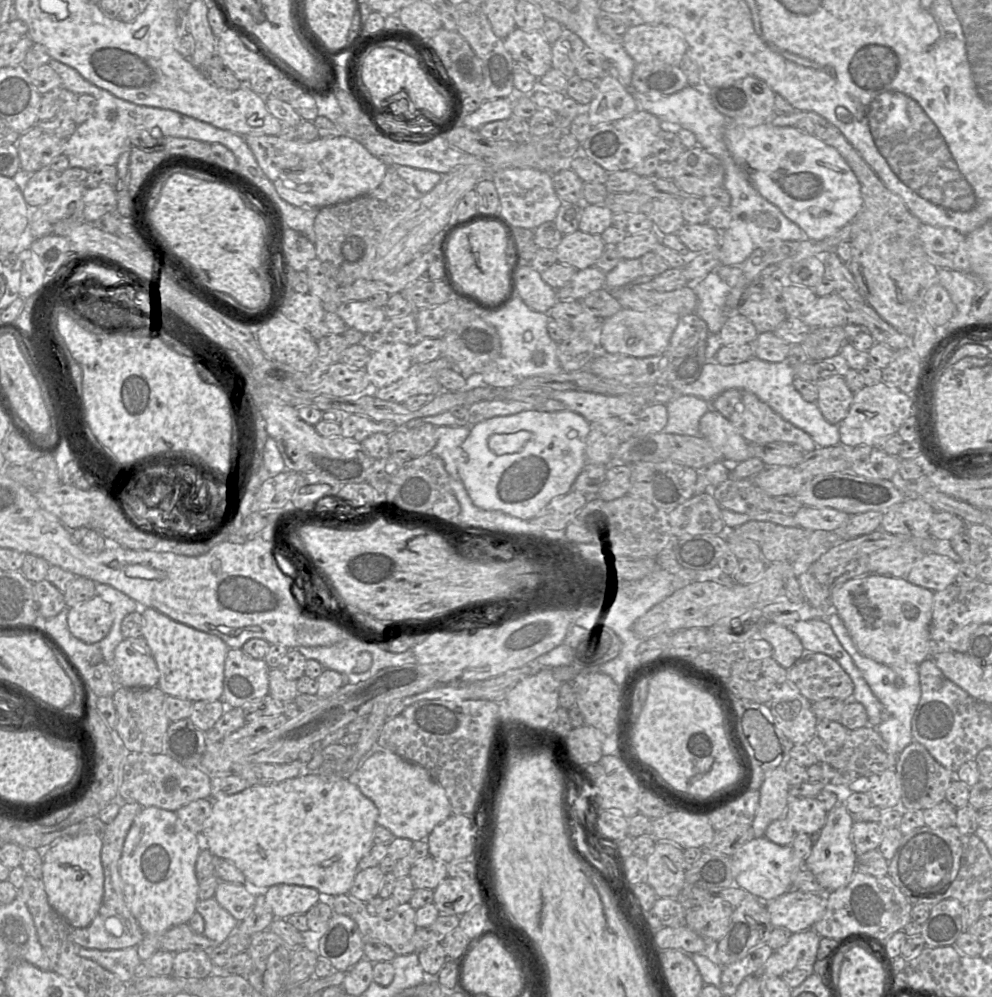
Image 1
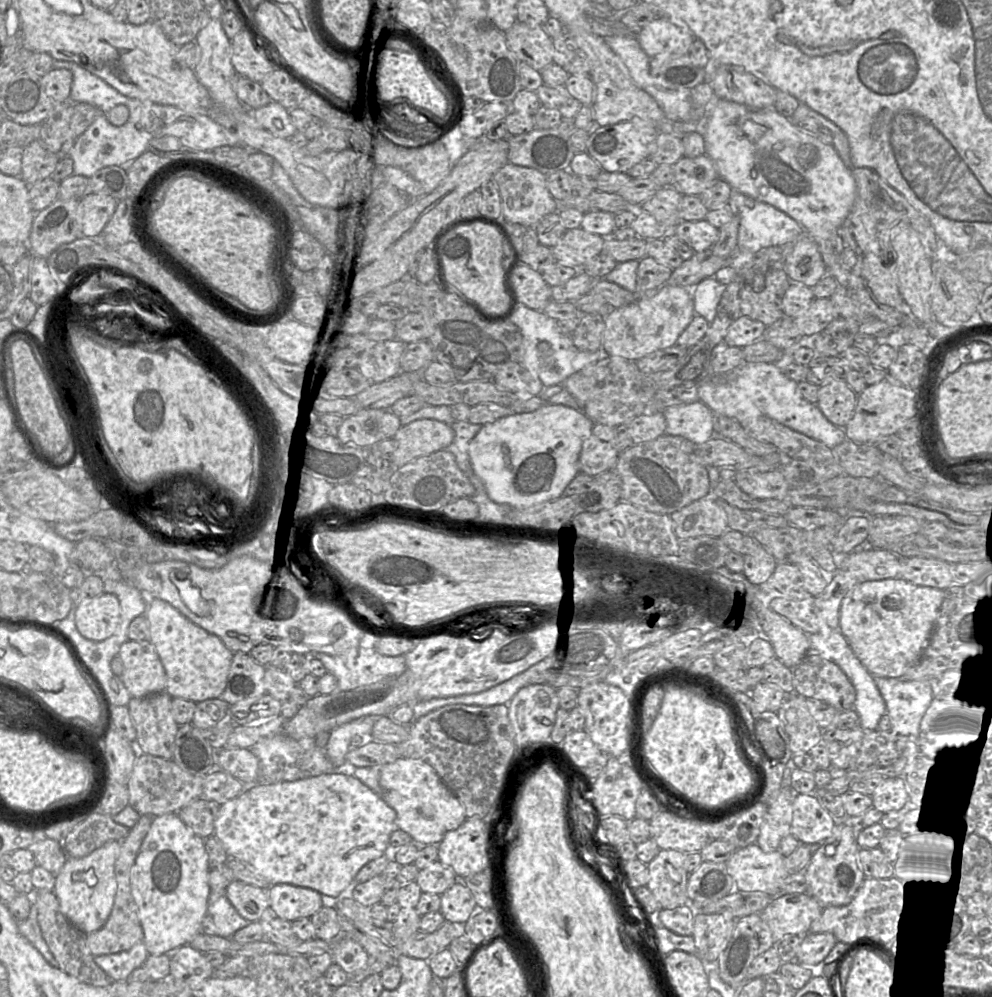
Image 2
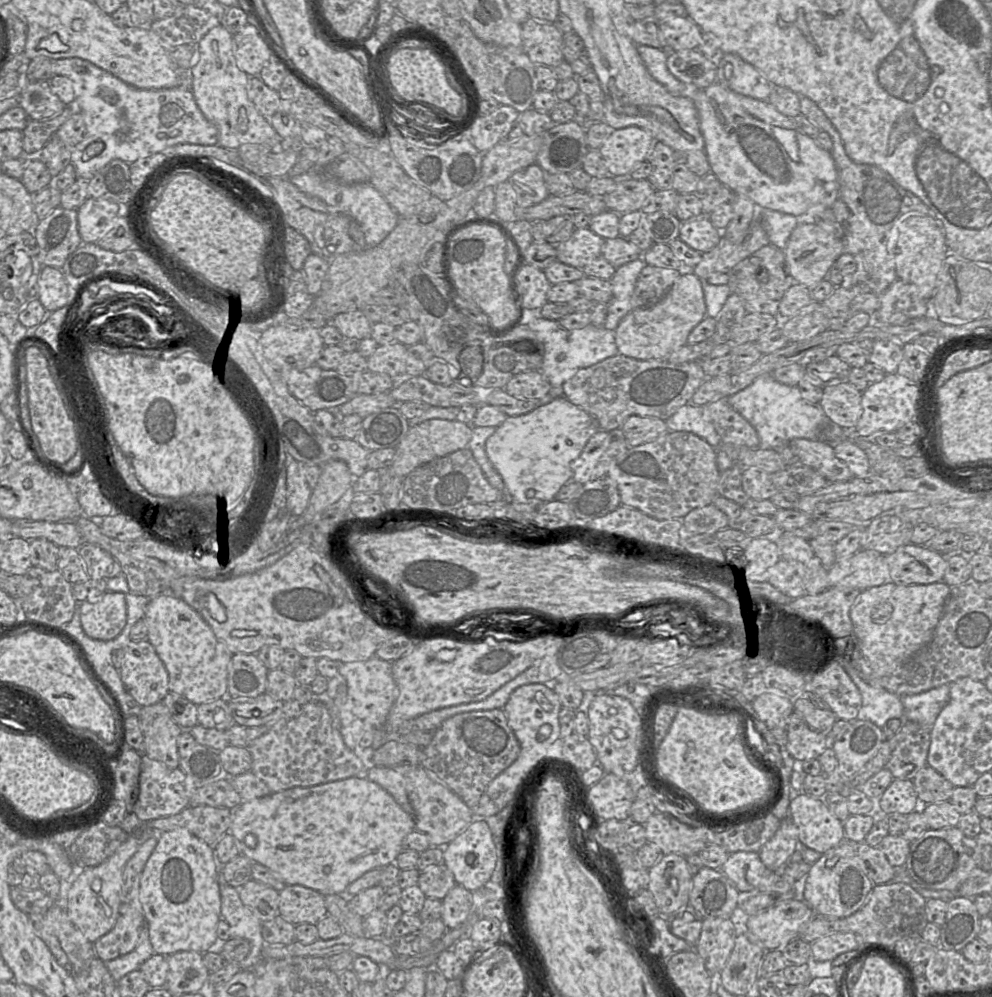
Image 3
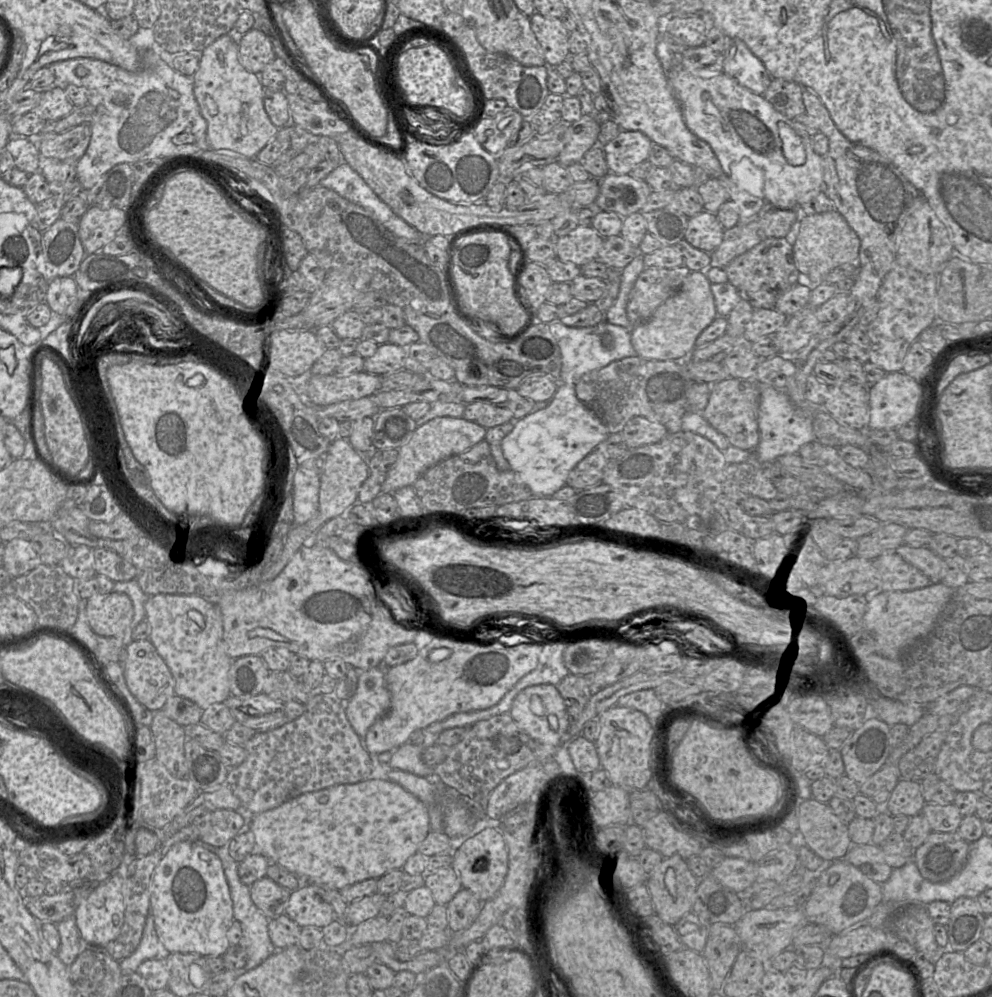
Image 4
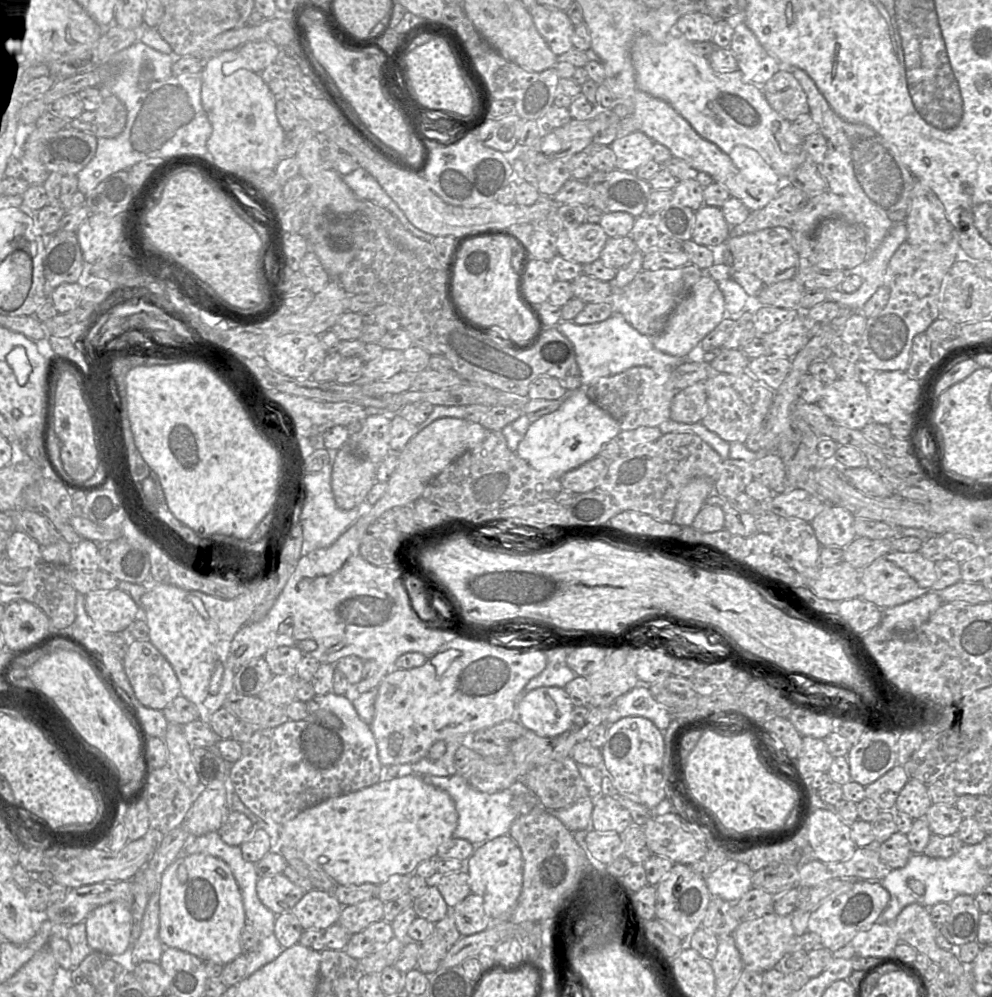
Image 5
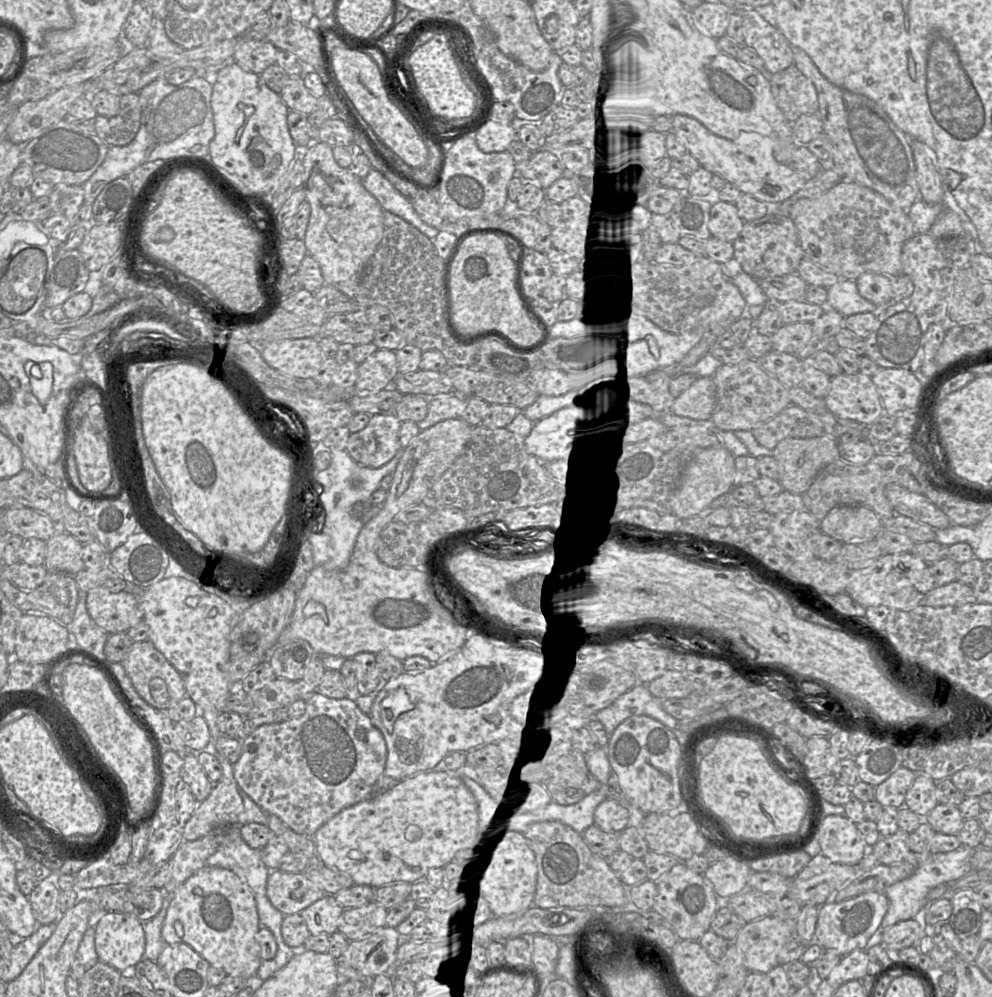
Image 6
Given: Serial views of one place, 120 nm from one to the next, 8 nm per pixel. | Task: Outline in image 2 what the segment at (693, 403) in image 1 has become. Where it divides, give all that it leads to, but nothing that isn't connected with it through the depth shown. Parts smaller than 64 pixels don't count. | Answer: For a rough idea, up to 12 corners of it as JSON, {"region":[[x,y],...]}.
{"region":[[702,401],[664,408],[666,433],[695,444],[714,437]]}

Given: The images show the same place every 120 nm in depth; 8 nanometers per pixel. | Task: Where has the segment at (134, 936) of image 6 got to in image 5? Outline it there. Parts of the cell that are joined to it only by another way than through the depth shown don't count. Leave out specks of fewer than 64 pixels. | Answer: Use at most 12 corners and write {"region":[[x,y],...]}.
{"region":[[111,902],[84,921],[92,951],[124,958],[130,907]]}

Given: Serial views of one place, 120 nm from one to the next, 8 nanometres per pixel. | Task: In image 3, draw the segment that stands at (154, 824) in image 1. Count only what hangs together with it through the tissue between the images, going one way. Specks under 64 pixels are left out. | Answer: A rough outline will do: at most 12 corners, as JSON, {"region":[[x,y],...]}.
{"region":[[159,834],[139,900],[156,954],[206,953],[221,919],[213,847]]}

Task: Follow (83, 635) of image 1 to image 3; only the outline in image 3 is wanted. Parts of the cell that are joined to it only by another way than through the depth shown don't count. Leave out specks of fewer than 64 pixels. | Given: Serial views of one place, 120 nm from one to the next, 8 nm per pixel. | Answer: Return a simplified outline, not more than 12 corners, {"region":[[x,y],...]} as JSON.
{"region":[[125,594],[82,602],[90,638],[115,639],[127,622]]}

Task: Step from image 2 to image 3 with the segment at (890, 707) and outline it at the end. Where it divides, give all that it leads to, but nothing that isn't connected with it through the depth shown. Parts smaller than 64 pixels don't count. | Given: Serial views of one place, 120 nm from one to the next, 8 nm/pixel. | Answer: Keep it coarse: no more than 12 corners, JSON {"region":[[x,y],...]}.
{"region":[[950,686],[900,697],[904,720],[930,730],[950,699]]}

